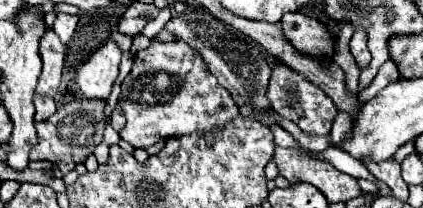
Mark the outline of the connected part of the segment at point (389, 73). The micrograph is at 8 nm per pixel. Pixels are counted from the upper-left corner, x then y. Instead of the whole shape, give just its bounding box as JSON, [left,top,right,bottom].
[359,60,401,104]

